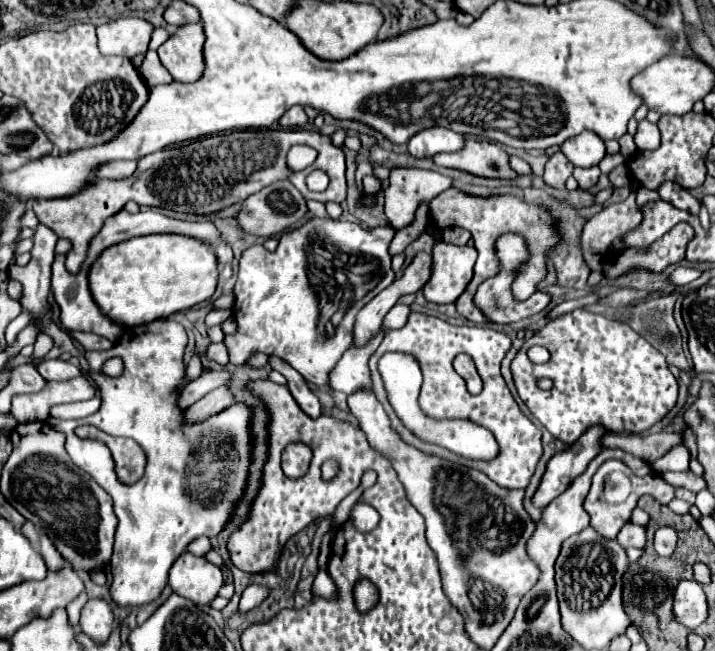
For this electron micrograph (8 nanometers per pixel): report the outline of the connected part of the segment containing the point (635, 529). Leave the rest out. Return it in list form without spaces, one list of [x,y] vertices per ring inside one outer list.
[[[626,523],[624,529],[618,535],[618,543],[622,547],[644,549],[644,545],[646,545],[646,529],[640,527],[640,525],[634,525],[634,523]]]

